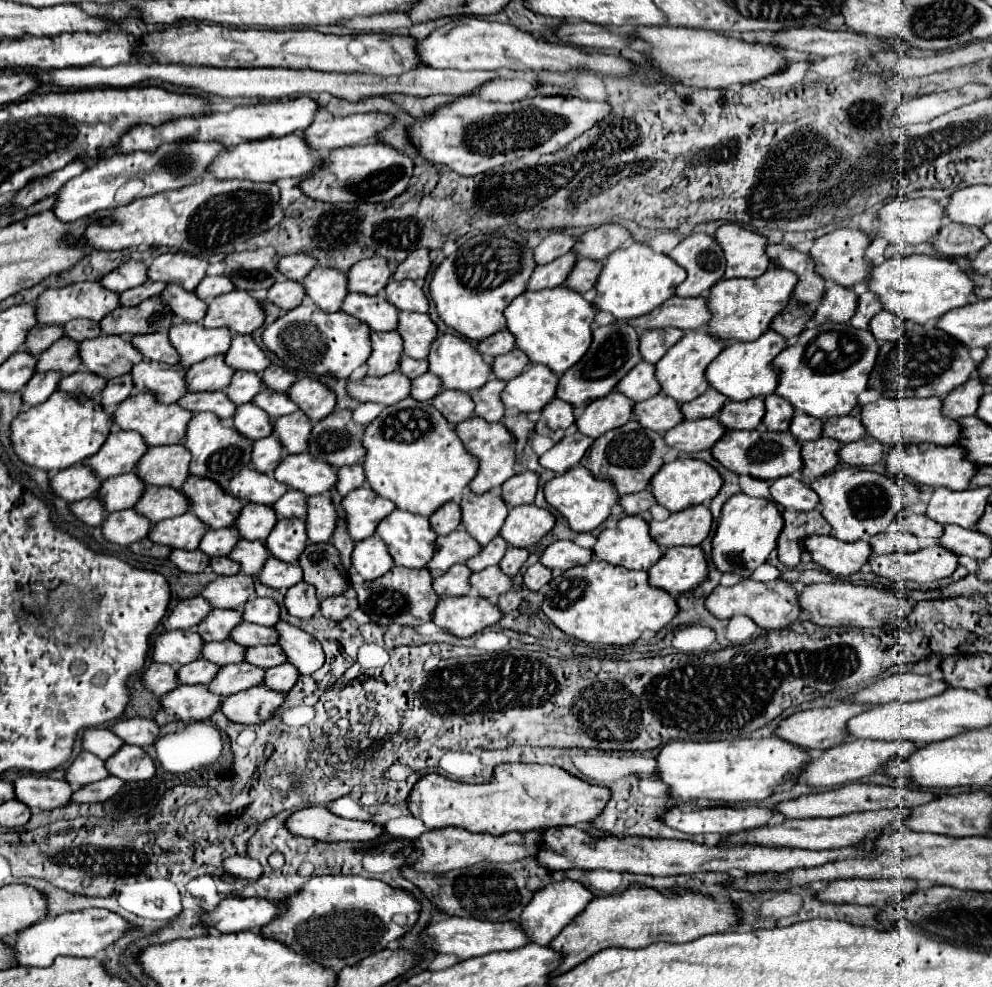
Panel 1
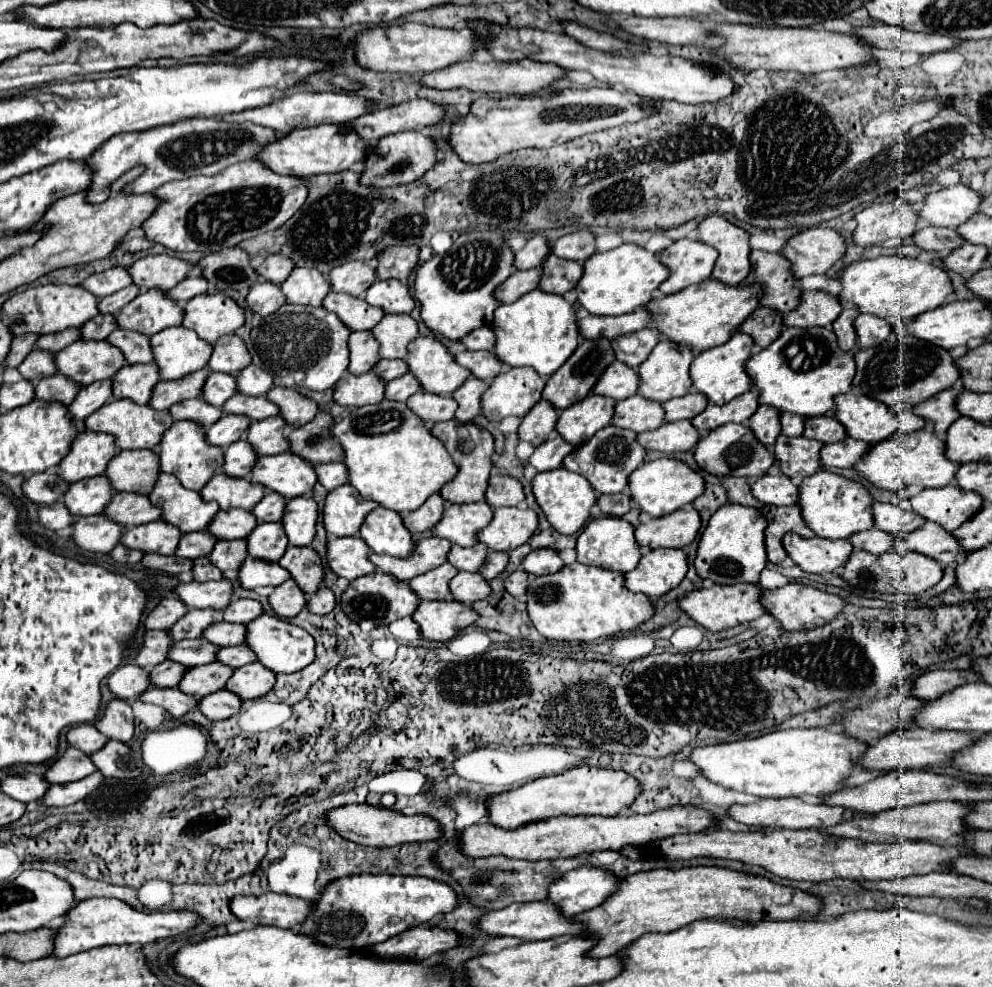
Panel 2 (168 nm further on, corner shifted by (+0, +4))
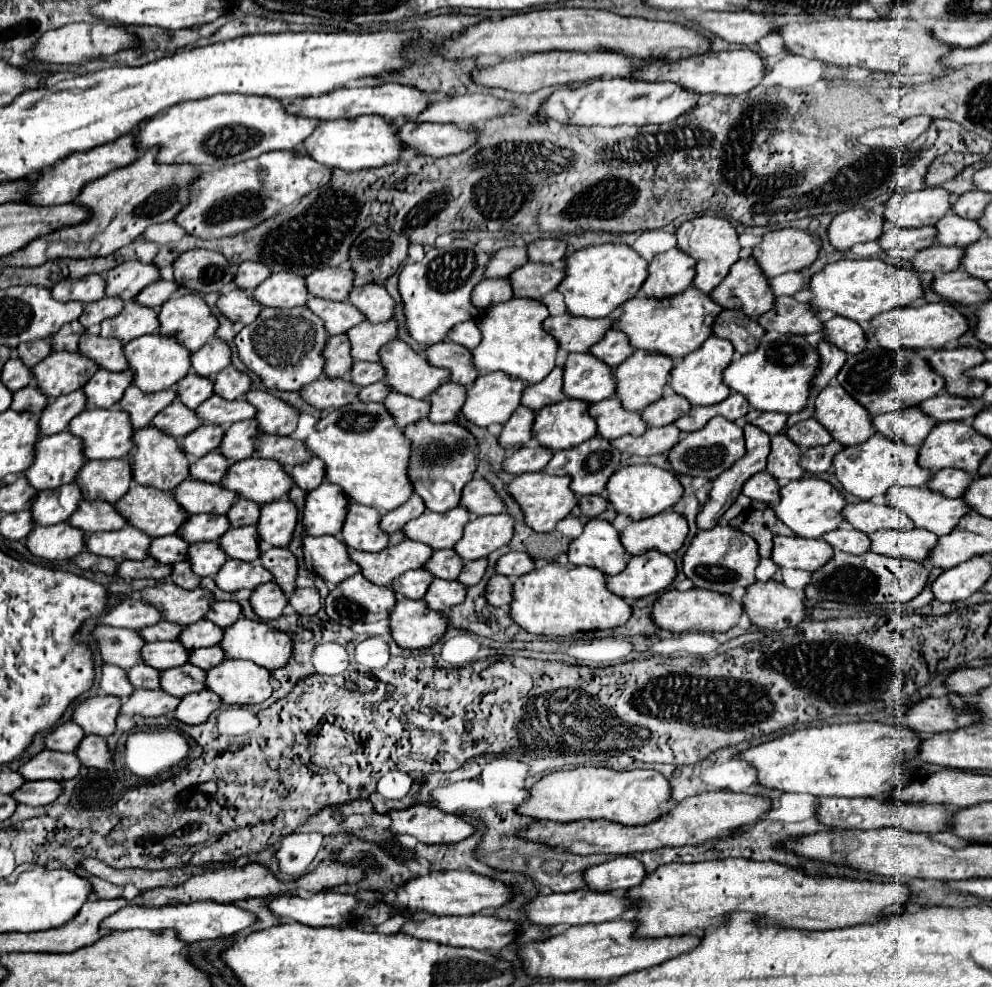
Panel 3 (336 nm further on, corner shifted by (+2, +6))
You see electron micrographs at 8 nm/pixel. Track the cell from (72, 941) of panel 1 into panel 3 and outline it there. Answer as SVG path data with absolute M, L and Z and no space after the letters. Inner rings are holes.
M195 901L195 903L177 903L177 905L165 905L165 907L123 907L111 917L103 921L103 927L113 931L127 931L127 929L149 929L149 931L163 931L163 929L175 929L179 933L179 939L185 941L203 941L203 939L217 939L217 937L229 937L257 921L257 915L251 911L245 911L237 905L223 905L215 901Z

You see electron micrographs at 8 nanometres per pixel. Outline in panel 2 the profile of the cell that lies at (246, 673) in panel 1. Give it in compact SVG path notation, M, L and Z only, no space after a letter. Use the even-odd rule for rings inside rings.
M215 661L211 665L191 667L185 673L183 681L179 683L179 689L183 689L183 693L195 693L197 697L205 697L209 693L225 689L233 671L235 669L231 669L229 665L223 665L219 661Z

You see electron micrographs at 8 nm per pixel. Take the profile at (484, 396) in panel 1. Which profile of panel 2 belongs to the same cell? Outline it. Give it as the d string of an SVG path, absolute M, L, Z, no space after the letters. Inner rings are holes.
M469 377L455 393L455 401L459 403L459 409L455 413L455 419L467 423L473 421L481 413L481 395L489 389L487 381L481 381L477 377Z

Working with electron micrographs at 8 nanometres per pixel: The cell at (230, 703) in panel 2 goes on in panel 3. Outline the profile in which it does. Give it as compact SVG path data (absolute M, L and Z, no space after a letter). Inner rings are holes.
M199 691L185 695L175 709L175 719L185 725L199 725L209 719L209 715L221 707L221 699L211 691Z

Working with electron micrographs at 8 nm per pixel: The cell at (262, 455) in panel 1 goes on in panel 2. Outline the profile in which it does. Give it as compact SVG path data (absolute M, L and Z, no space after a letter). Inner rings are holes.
M247 439L235 441L227 447L227 457L225 457L225 465L223 471L227 475L233 477L249 477L251 469L255 467L255 461L259 459L259 455L255 453L255 447L251 447L251 443Z

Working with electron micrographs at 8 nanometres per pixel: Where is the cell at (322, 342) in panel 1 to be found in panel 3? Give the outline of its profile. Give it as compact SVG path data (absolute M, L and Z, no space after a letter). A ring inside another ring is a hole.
M293 307L293 309L263 309L259 317L251 323L245 325L237 335L235 335L235 345L239 351L239 359L247 365L249 371L253 371L261 383L267 389L279 389L279 391L301 391L305 383L311 383L313 379L319 379L323 375L323 359L321 351L325 347L325 329L321 327L321 319L313 315L307 307Z

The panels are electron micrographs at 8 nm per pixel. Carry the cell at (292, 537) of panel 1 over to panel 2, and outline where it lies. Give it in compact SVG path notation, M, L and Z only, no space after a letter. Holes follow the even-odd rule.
M259 523L247 537L249 555L263 561L279 561L289 547L285 529L279 523Z

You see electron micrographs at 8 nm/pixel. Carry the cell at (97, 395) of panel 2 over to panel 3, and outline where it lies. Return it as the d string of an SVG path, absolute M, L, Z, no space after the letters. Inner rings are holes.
M81 389L73 391L73 395L61 395L61 399L47 403L47 407L41 411L39 433L47 437L65 431L69 419L79 415L83 409L85 409L85 395Z

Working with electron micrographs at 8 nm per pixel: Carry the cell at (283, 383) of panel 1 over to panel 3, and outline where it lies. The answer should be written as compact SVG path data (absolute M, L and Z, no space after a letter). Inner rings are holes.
M225 367L223 371L219 371L217 375L209 377L213 381L213 393L233 401L233 399L241 399L245 395L247 389L251 389L251 381L245 373L237 371L235 367Z

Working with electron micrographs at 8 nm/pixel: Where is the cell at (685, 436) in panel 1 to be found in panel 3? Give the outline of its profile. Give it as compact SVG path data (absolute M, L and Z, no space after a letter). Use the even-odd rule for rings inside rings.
M673 425L647 429L639 437L619 437L613 439L613 447L627 455L657 455L667 453L679 441L679 431Z

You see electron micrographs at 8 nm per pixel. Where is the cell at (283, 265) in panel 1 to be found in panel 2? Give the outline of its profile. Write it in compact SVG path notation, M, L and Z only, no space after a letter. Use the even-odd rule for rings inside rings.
M269 255L263 265L257 267L257 273L273 283L281 283L289 277L289 273L295 269L295 261L285 255Z

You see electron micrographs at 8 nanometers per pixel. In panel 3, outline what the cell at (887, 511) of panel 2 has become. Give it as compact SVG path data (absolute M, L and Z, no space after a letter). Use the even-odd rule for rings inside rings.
M859 501L859 503L849 503L843 509L843 519L851 523L857 531L863 533L873 533L879 529L909 529L913 527L911 519L897 511L895 507L889 505L873 505L869 501Z

